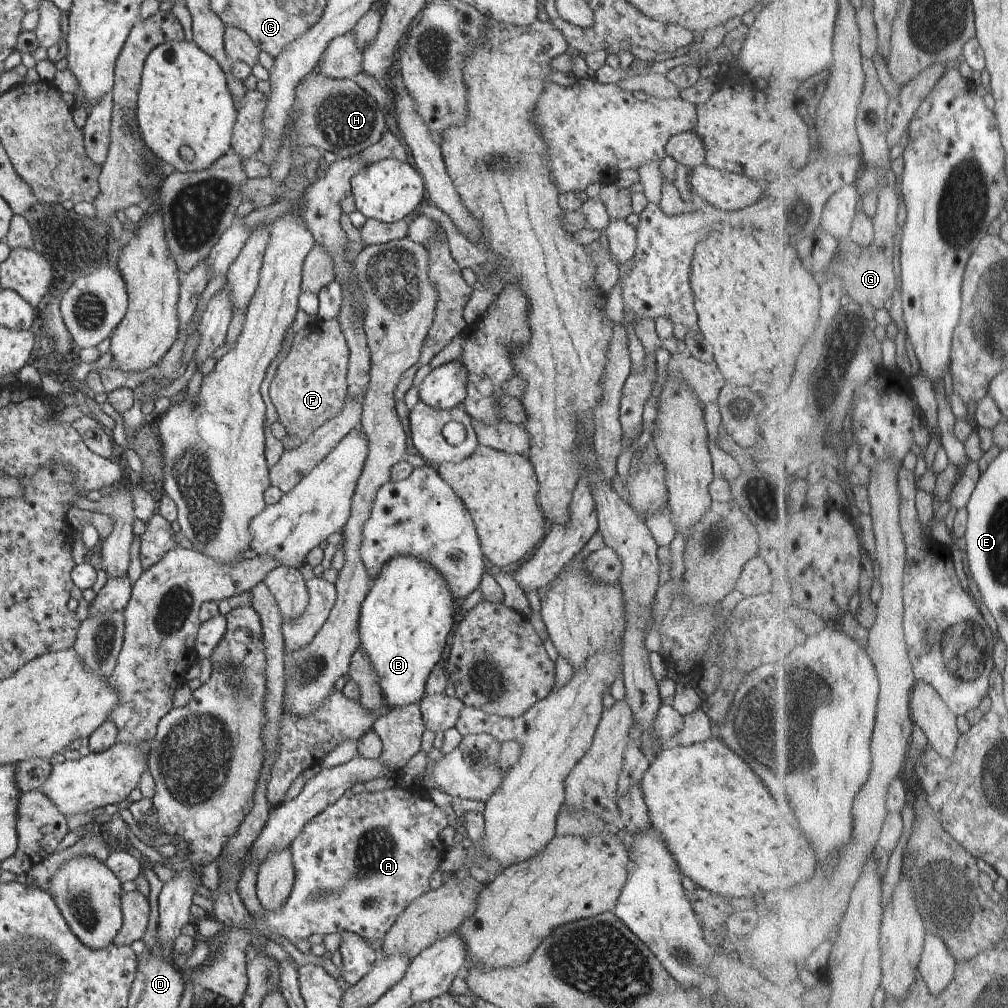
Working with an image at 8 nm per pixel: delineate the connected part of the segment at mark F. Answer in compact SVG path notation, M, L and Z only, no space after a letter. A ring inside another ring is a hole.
M313 318L292 336L290 349L278 362L274 375L268 384L268 397L274 406L276 418L286 430L287 435L306 441L314 430L325 421L333 418L344 405L346 399L346 368L348 365L348 348L340 331L337 319L323 320Z

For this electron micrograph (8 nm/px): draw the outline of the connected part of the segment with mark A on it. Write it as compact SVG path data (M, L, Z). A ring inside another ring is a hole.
M390 787L381 791L365 792L361 791L358 794L350 795L343 794L336 798L329 806L326 806L321 812L318 812L311 820L308 820L301 829L301 832L295 837L295 840L289 846L291 853L292 865L294 870L294 881L292 884L291 892L287 900L282 904L282 907L277 911L265 911L261 919L250 918L249 932L255 936L263 936L263 938L271 940L275 937L280 937L295 944L297 940L309 938L309 935L322 934L334 935L341 931L351 931L357 933L366 941L382 940L384 934L391 928L391 925L396 921L396 918L405 910L405 907L418 896L421 896L429 888L429 877L438 864L442 860L445 845L439 840L439 832L447 826L447 814L443 809L437 807L434 803L427 798L421 798L415 792L409 792L406 788Z

